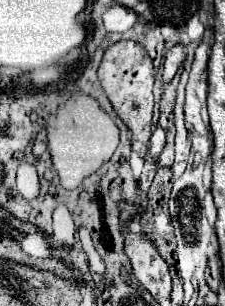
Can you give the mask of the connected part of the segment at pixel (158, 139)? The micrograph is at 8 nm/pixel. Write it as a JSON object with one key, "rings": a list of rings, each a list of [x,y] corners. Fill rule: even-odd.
{"rings":[[[157,127],[155,133],[151,135],[151,141],[149,141],[149,153],[151,153],[153,161],[159,159],[161,151],[163,151],[163,145],[165,145],[165,133],[163,133],[163,129]]]}

